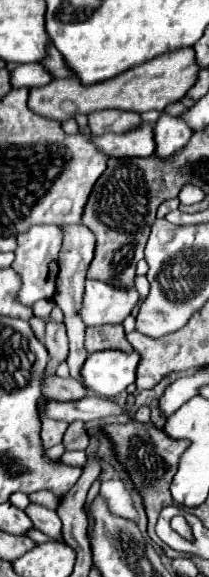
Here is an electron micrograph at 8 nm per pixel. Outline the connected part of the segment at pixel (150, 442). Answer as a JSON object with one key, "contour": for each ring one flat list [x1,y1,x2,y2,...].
{"contour":[[112,423,112,425,100,425,100,431,110,441,118,463,126,469,134,489,140,493,140,497,144,501,144,509,146,509,146,517,148,517,148,537,156,545,160,545,165,555,171,559,189,557,187,554,184,555,170,548,154,533,158,513,164,507,174,505,174,499,170,495,170,483,172,483,172,477,174,477,176,467,178,467,178,457,188,447,188,443,184,439,170,439,170,435,166,435,166,431,154,427,152,423,124,423,124,425]]}

